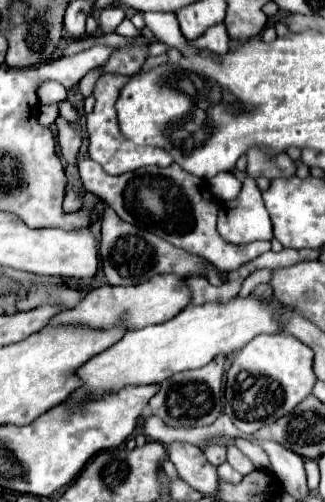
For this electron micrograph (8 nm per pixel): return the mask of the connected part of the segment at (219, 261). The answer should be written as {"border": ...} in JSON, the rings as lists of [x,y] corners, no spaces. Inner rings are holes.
{"border":[[[81,158],[77,164],[81,172],[83,190],[95,194],[105,204],[109,204],[119,214],[119,218],[133,226],[159,234],[177,248],[207,258],[213,266],[217,266],[223,272],[239,270],[243,264],[269,252],[271,248],[269,242],[251,242],[247,246],[231,246],[223,242],[223,238],[219,238],[215,230],[219,202],[215,202],[215,196],[209,190],[209,182],[193,174],[187,174],[179,168],[179,164],[171,164],[167,168],[147,166],[145,170],[141,170],[143,174],[127,172],[121,176],[107,174],[91,158]]]}

